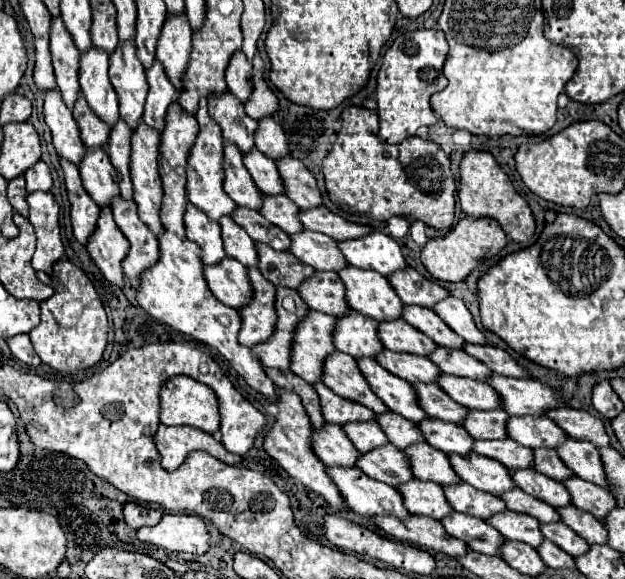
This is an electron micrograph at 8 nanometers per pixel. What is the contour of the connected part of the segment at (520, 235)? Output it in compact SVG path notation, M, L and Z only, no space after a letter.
M467 151L459 163L459 201L465 215L497 219L505 235L513 241L529 241L535 231L535 219L527 201L515 191L513 183L489 151Z

